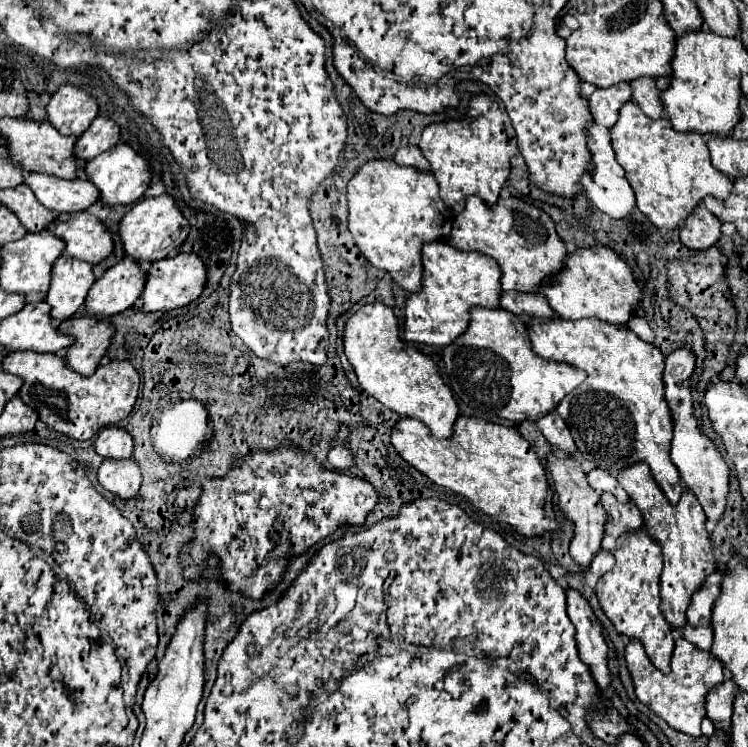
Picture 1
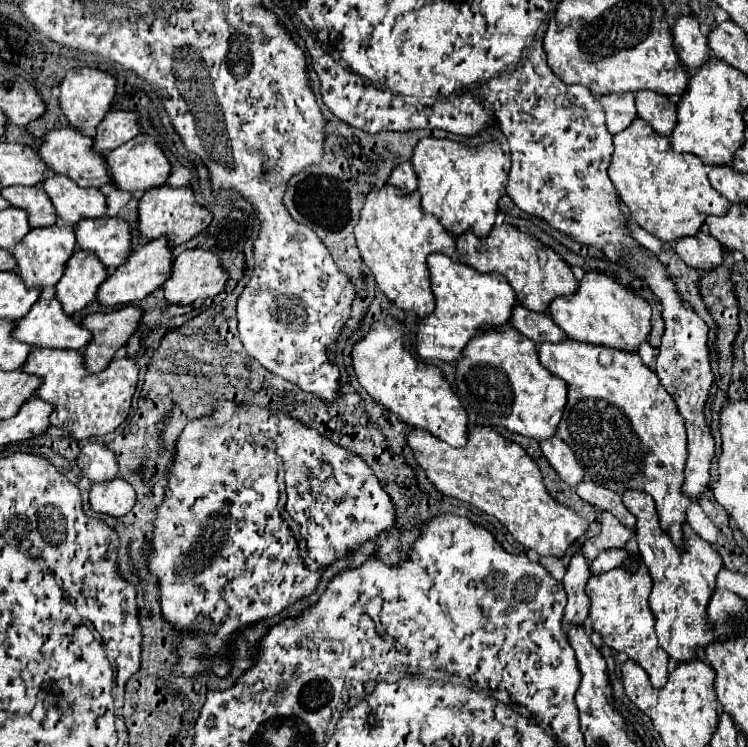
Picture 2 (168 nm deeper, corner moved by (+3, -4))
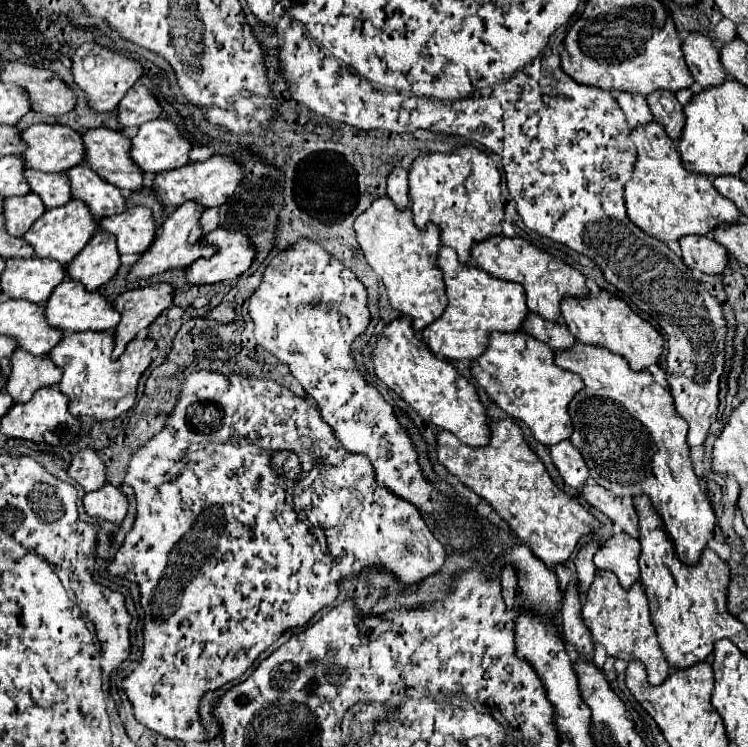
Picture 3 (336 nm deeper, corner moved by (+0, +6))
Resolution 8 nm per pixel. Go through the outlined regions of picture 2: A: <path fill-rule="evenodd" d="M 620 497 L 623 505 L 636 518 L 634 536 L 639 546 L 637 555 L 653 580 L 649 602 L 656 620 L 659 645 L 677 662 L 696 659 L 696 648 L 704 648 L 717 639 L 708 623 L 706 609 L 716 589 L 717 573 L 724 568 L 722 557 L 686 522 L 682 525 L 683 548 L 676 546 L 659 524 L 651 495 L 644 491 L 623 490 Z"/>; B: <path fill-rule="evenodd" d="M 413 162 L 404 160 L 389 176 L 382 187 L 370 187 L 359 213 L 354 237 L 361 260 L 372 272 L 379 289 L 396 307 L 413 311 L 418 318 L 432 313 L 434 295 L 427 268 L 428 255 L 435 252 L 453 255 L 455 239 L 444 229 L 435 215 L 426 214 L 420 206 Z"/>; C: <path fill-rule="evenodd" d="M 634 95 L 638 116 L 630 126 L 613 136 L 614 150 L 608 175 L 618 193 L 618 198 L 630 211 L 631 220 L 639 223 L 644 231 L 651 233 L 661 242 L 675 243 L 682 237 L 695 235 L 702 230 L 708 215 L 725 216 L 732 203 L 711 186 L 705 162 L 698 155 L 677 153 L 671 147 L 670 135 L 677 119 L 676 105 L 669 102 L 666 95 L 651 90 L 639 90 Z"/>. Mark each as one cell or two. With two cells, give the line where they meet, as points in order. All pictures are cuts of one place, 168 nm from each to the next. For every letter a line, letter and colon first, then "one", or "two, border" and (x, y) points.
A: one
B: two, border (387, 182), (398, 186), (405, 192), (416, 190)
C: two, border (637, 116), (642, 118), (656, 132), (669, 138)

